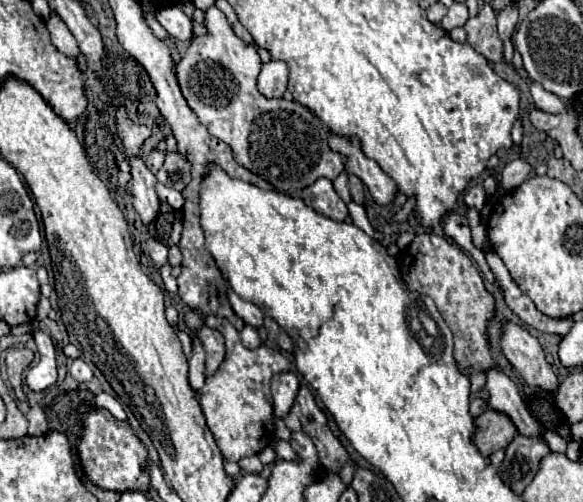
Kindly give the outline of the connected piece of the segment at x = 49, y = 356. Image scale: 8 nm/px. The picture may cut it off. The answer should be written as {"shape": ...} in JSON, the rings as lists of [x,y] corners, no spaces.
{"shape":[[[37,331],[35,333],[35,343],[39,349],[39,363],[29,369],[29,375],[25,379],[25,383],[29,385],[31,391],[43,391],[47,387],[51,387],[57,381],[57,367],[55,367],[55,347],[53,341],[47,333]]]}

